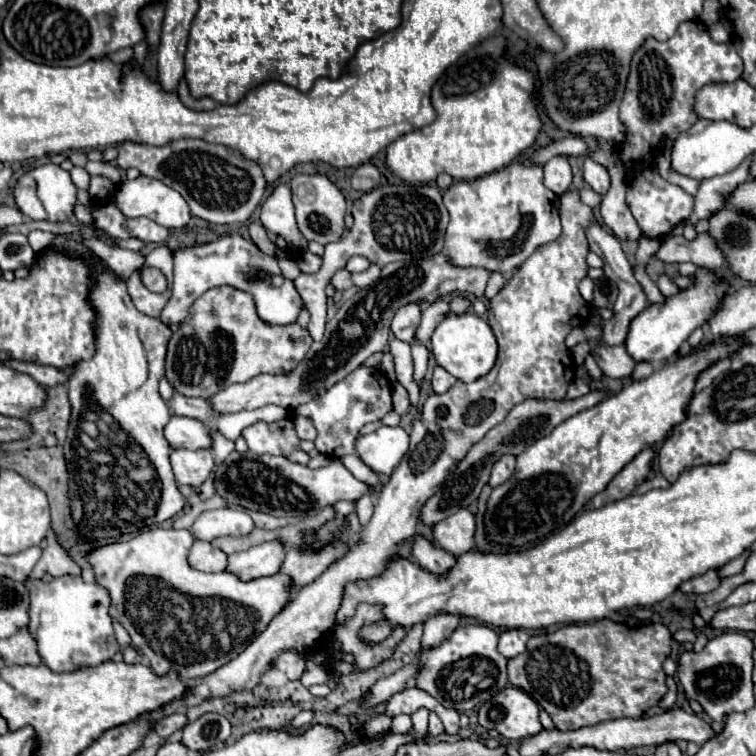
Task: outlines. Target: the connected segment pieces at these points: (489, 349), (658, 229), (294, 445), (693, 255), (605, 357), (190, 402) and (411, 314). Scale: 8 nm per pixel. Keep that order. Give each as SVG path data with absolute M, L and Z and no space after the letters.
M449 314L433 332L431 352L437 364L443 366L457 380L473 382L493 368L497 358L497 340L491 332L491 326L483 318L475 314Z
M647 168L639 172L629 184L627 184L627 206L633 212L643 236L647 238L661 238L669 234L677 224L681 224L693 210L693 196L689 196L679 186L663 180L657 172L657 168Z
M285 416L277 422L255 422L247 426L241 436L245 438L249 452L253 454L281 454L289 456L299 448L299 436L293 426L293 416Z
M709 232L697 234L695 240L685 240L683 236L669 236L661 242L661 248L655 254L663 262L693 262L701 268L719 270L723 268L725 254L713 240Z
M599 344L595 350L595 360L599 368L603 370L605 376L609 378L619 378L619 380L629 380L635 368L635 360L629 356L625 344L621 346L603 346Z
M175 392L167 404L173 410L173 414L177 414L177 416L199 418L203 422L213 422L213 418L215 418L215 412L203 398L187 398L187 396Z
M407 304L401 306L391 322L391 330L395 334L395 338L403 340L403 342L413 342L415 332L419 328L419 320L421 320L421 308L419 304Z

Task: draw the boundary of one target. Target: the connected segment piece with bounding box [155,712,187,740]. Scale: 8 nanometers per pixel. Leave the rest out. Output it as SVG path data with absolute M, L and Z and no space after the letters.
M175 712L175 714L167 716L167 718L163 718L163 722L157 722L157 724L155 724L155 732L157 732L163 740L167 740L173 732L181 730L185 724L187 724L185 712Z

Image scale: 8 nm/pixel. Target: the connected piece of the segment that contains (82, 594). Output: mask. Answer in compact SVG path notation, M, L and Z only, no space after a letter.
M69 574L53 578L49 584L41 580L25 580L25 586L31 594L29 630L35 634L39 654L51 670L77 670L83 664L97 666L105 660L111 660L119 650L119 644L113 636L113 620L107 614L107 590L97 584L85 584L81 576Z

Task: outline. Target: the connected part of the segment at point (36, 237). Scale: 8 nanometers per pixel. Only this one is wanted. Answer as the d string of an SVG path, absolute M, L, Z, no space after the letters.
M38 230L38 232L31 232L29 238L31 247L36 253L38 253L53 241L55 235L51 232Z

